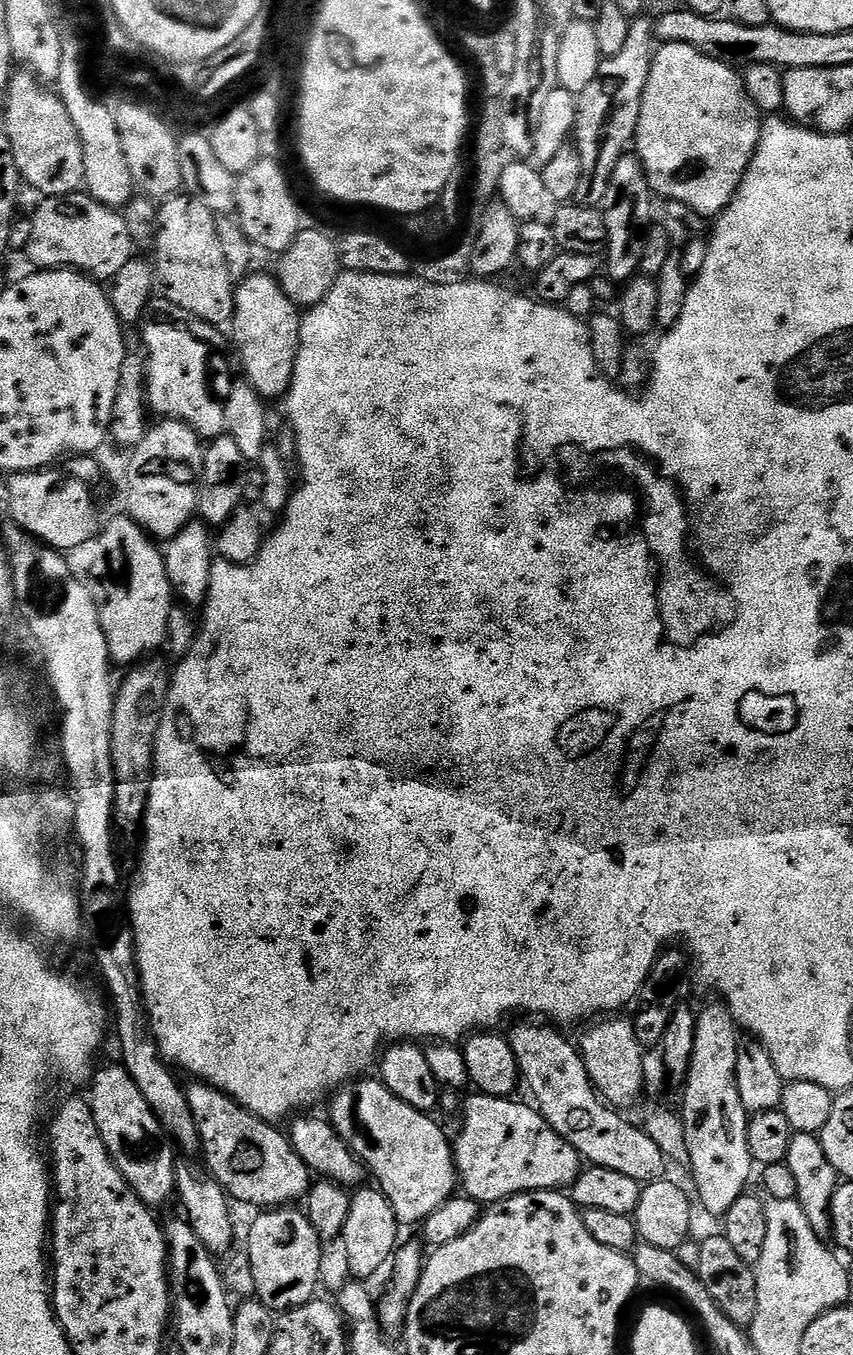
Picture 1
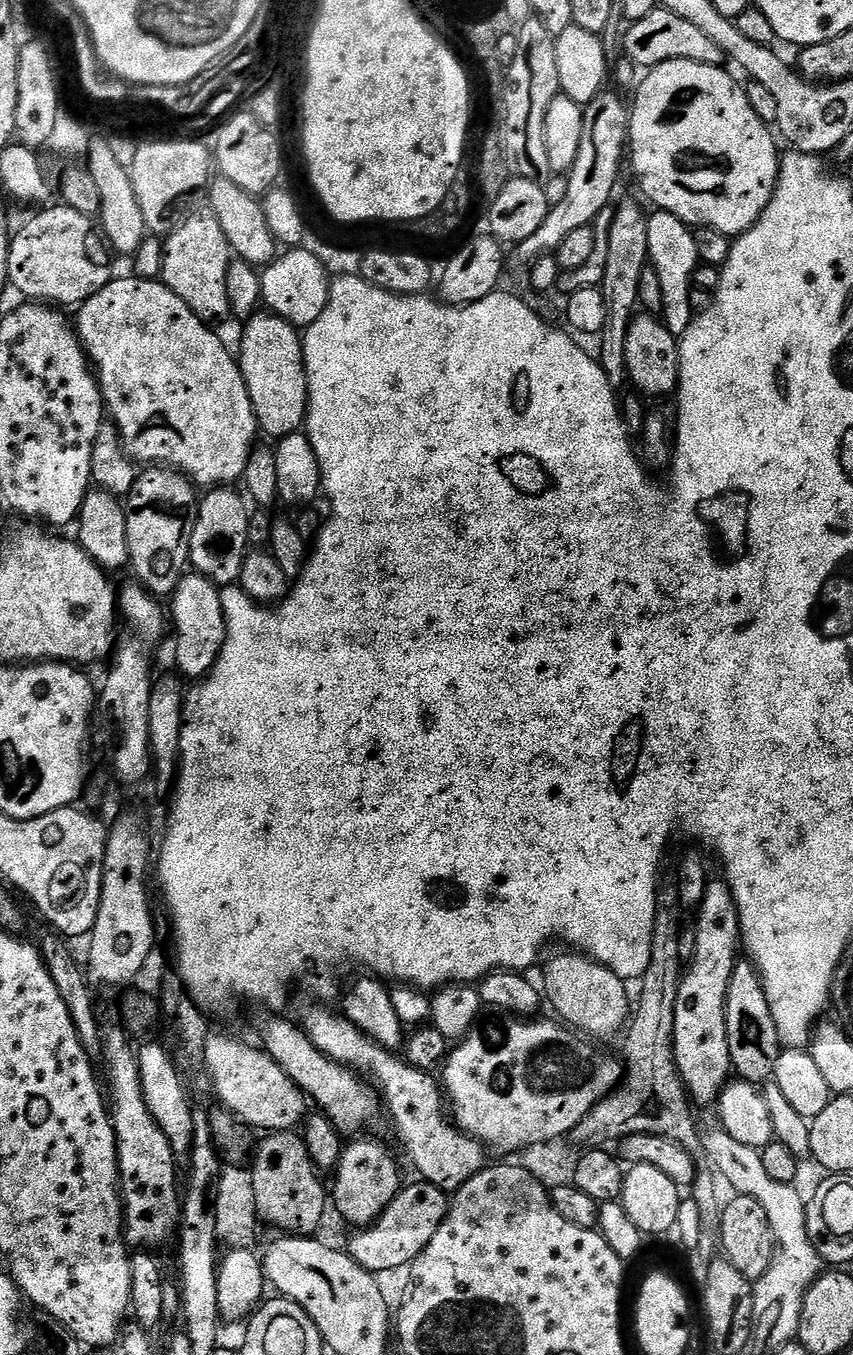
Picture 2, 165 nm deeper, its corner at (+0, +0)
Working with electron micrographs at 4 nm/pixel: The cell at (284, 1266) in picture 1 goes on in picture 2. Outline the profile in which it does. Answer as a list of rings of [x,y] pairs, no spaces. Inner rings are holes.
[[[295,1131],[273,1132],[263,1137],[260,1149],[255,1149],[254,1159],[250,1164],[253,1176],[254,1199],[257,1202],[259,1219],[266,1225],[273,1224],[284,1234],[316,1234],[324,1220],[324,1207],[329,1207],[330,1200],[326,1195],[326,1180],[304,1145],[303,1135]]]

